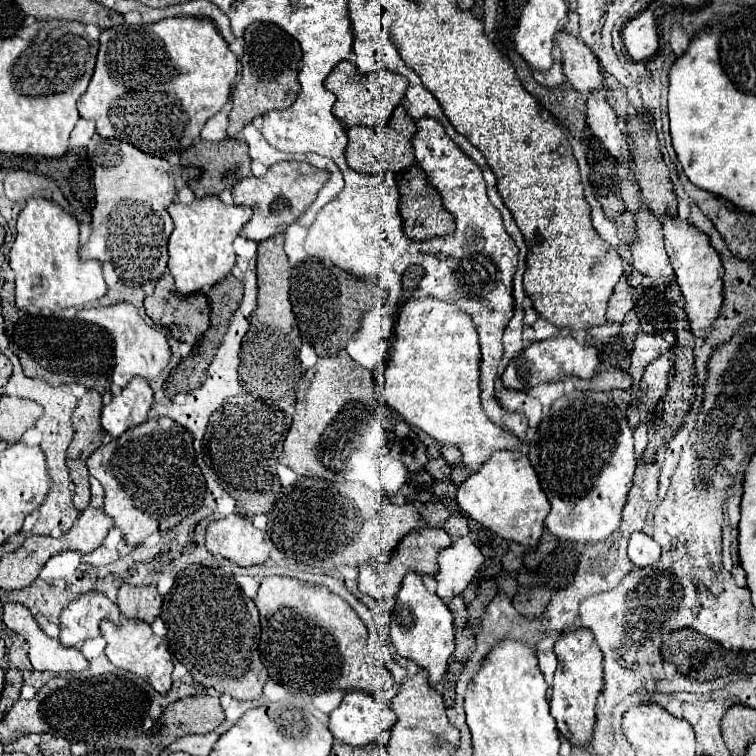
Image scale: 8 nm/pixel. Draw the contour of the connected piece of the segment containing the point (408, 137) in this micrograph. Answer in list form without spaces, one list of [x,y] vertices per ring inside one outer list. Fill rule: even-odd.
[[[398,106],[394,110],[394,114],[390,116],[386,126],[348,128],[348,146],[346,146],[348,166],[358,172],[368,172],[368,174],[382,174],[388,170],[402,172],[402,170],[414,166],[414,152],[412,152],[412,134],[414,132],[416,132],[416,122],[406,114],[404,106]]]

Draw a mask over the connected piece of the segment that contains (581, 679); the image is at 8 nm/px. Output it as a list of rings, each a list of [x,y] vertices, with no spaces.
[[[588,628],[562,632],[554,644],[554,652],[558,658],[558,668],[554,674],[552,696],[550,696],[552,716],[562,736],[570,738],[570,742],[576,746],[584,746],[592,738],[596,698],[604,684],[602,682],[602,652]]]

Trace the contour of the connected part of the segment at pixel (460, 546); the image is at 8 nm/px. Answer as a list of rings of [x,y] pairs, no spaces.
[[[462,536],[444,548],[438,554],[438,574],[436,574],[436,594],[448,602],[450,598],[462,594],[462,590],[472,582],[474,574],[484,564],[484,556],[478,546],[468,538]]]

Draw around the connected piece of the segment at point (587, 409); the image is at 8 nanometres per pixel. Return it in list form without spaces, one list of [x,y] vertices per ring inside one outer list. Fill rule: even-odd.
[[[572,390],[560,396],[546,418],[536,428],[536,438],[528,444],[528,458],[538,472],[542,490],[548,494],[552,510],[546,518],[546,528],[560,540],[600,542],[608,538],[620,524],[632,478],[636,472],[634,438],[626,414],[612,402],[610,392]]]

